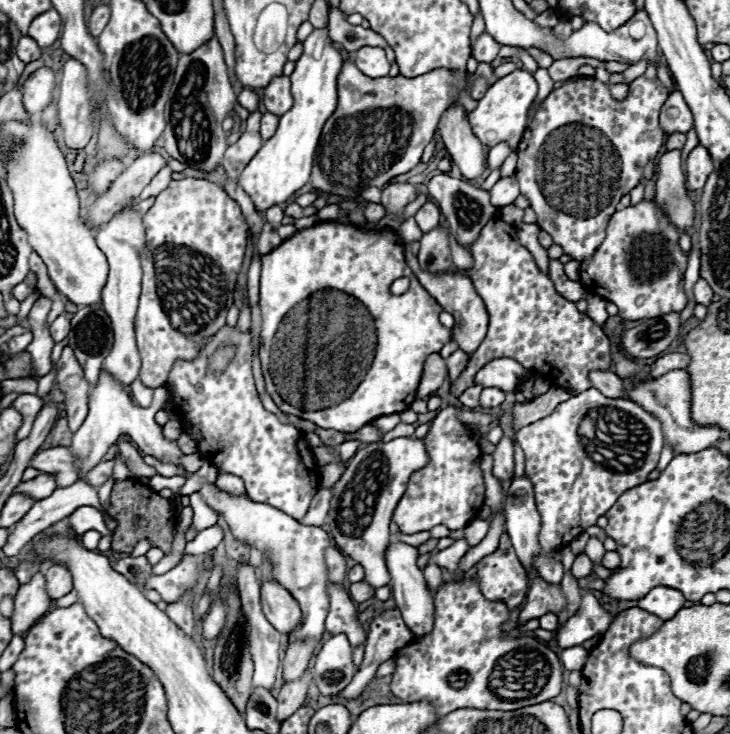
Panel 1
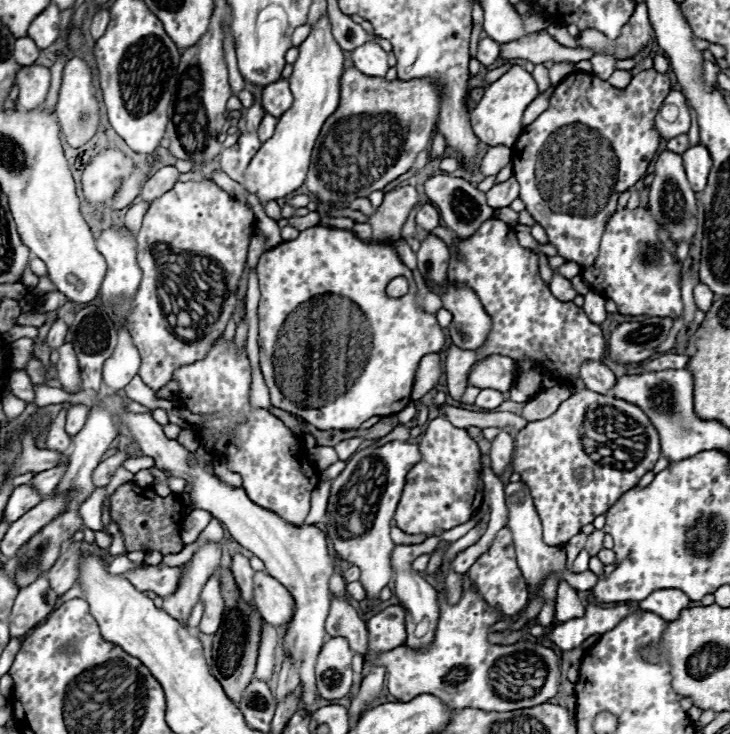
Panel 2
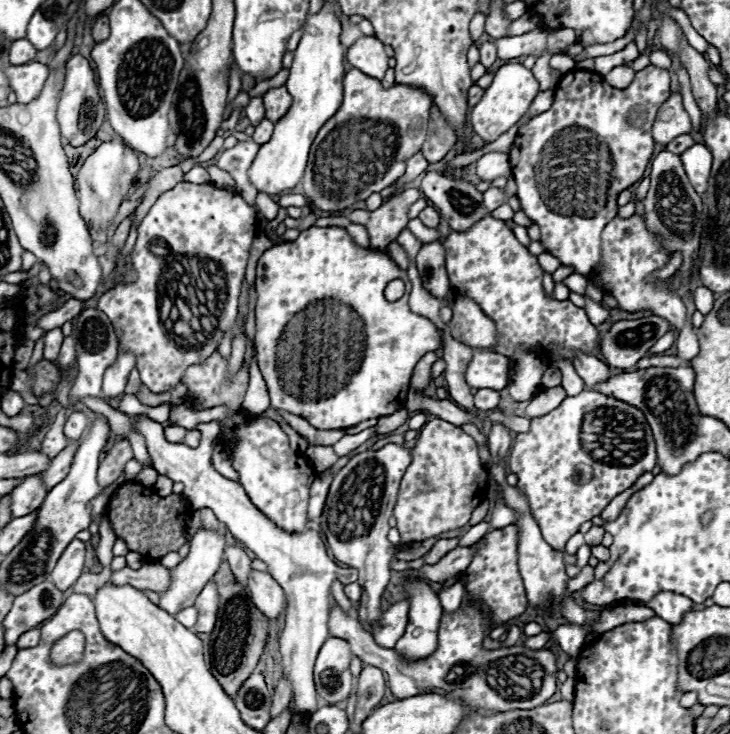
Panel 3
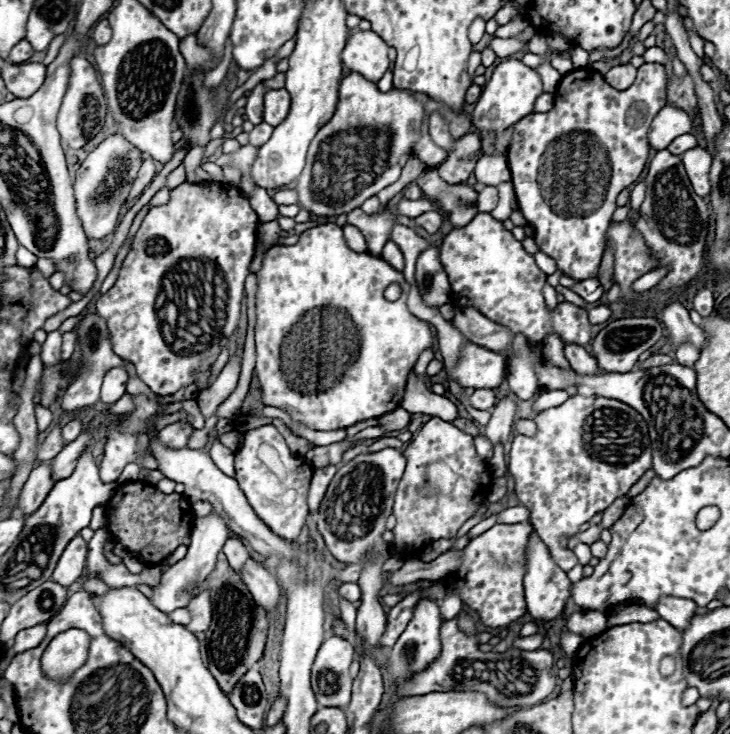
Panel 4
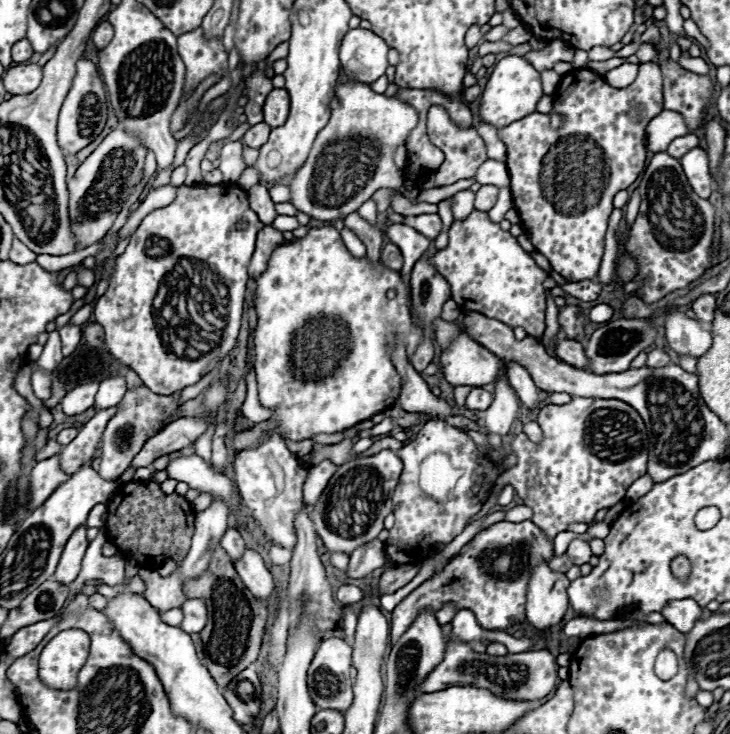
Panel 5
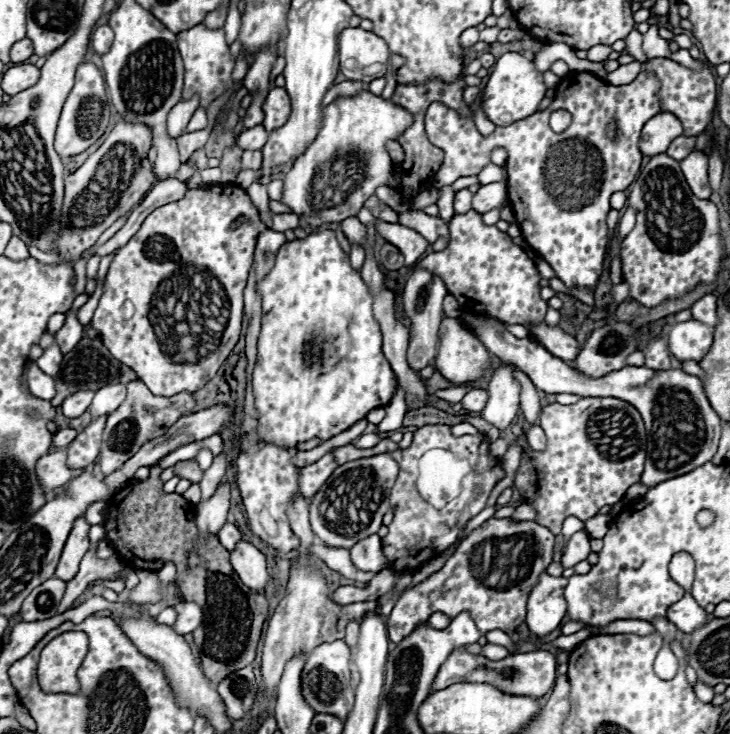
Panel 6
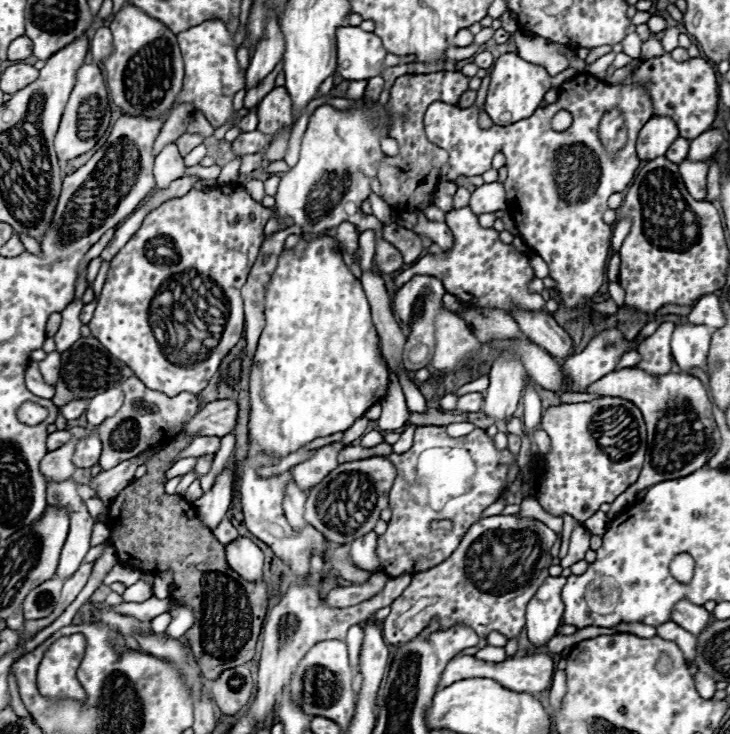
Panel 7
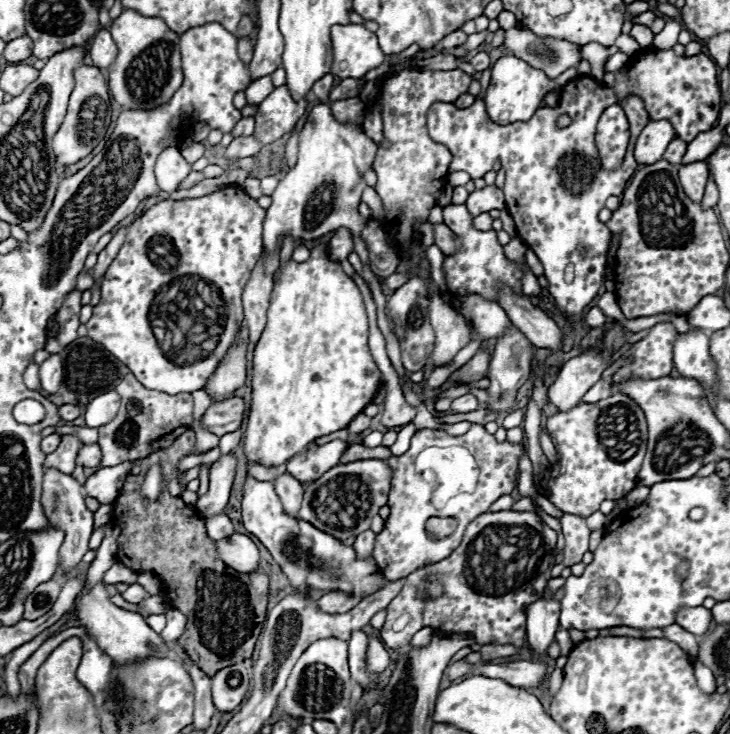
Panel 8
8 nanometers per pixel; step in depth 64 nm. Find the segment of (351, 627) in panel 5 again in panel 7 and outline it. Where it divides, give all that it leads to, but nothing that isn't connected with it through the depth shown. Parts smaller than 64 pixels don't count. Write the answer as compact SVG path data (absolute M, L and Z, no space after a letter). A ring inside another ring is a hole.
M352 626L352 628L348 630L346 644L348 644L348 654L350 654L350 664L352 664L352 666L358 664L358 654L360 654L362 638L364 638L364 632L362 632L360 626Z

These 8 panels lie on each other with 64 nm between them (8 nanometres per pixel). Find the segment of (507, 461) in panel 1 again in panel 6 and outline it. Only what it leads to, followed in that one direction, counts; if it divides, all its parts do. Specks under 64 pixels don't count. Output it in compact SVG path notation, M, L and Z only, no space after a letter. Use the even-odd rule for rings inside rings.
M508 364L494 370L488 388L488 406L482 410L482 418L498 430L506 430L518 414L520 384L512 378L512 370L514 366Z

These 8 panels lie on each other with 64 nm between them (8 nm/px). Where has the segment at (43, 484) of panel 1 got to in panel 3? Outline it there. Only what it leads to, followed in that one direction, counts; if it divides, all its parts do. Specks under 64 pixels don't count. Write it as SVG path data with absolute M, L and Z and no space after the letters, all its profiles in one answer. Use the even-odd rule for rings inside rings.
M78 442L70 444L68 448L64 448L48 466L48 470L42 472L42 482L46 486L46 490L52 490L52 486L56 486L56 482L60 482L64 478L64 474L68 474L68 466L72 464L72 454L76 452Z

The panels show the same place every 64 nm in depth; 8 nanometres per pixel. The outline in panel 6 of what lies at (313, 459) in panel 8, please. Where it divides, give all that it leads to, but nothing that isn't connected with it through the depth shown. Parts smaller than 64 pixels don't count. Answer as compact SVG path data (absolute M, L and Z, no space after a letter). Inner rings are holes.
M332 452L324 454L318 462L304 466L300 472L300 494L304 498L314 498L314 494L330 478L330 474L336 470L336 466L338 464L336 464Z

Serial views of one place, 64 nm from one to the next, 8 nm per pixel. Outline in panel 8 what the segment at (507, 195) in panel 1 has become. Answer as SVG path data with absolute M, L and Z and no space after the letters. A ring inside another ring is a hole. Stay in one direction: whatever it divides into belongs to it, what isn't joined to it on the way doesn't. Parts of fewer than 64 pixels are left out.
M484 186L482 190L474 190L474 192L468 196L466 208L470 210L472 216L484 214L484 212L490 212L490 210L504 210L504 208L506 208L506 204L504 204L504 194L502 194L502 190L496 188L496 186Z

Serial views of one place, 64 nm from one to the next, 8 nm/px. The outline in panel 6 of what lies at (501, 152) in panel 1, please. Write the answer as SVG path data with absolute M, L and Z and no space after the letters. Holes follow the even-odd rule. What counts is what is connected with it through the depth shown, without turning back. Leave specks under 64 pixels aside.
M496 164L484 166L482 172L478 174L478 178L480 178L480 184L492 184L492 182L504 182L506 184L504 168L502 166L496 166Z

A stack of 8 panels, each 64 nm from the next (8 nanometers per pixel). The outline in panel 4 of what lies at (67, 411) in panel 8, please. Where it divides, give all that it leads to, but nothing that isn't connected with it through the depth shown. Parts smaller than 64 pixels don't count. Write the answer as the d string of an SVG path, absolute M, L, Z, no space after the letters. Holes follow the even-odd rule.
M94 312L84 314L84 318L76 324L76 336L78 336L78 346L82 350L82 372L76 378L74 384L70 384L70 388L64 394L62 400L62 408L64 410L76 410L76 408L86 408L86 406L94 406L100 400L100 386L102 386L102 378L110 368L116 368L122 364L122 358L114 354L112 350L112 342L110 342L110 332L106 326L106 320Z

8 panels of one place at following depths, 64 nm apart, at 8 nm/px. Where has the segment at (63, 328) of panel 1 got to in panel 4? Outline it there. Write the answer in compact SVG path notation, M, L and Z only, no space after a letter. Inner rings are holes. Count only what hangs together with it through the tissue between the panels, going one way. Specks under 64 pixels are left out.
M58 330L48 332L48 338L42 344L42 362L46 366L54 366L60 362L60 346L62 346L62 334Z

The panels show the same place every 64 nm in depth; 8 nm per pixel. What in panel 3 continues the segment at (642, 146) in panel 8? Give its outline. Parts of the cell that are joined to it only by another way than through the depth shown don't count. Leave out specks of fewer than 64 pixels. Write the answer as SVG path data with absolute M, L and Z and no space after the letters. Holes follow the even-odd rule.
M670 94L670 98L658 110L652 136L658 144L668 144L676 136L688 134L688 132L690 132L690 116L682 106L682 96Z

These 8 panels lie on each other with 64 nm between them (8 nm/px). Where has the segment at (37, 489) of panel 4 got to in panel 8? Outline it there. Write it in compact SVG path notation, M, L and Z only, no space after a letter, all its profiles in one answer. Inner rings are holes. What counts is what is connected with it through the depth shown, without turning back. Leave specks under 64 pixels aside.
M64 436L56 452L48 454L44 460L44 468L54 468L62 474L72 474L76 468L76 456L80 450L80 440L76 436Z

